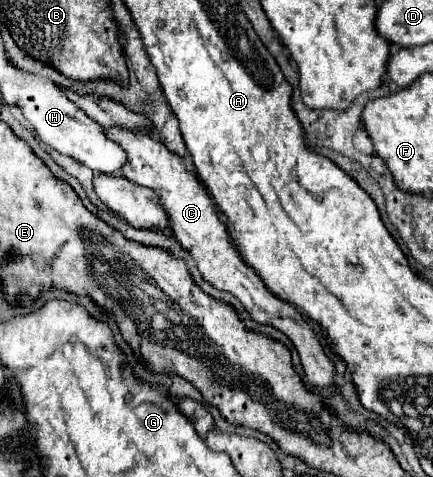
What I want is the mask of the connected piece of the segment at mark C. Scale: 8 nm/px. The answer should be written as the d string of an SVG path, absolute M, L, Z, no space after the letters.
M110 126L110 128L104 128L104 134L110 140L118 142L126 150L128 160L120 168L120 174L124 178L128 178L140 186L152 188L156 192L156 196L162 202L162 208L168 218L172 234L178 238L178 242L186 250L192 252L202 276L210 284L214 284L216 288L228 290L234 296L238 296L242 306L252 314L252 318L256 322L270 324L270 326L278 328L280 332L284 332L294 342L300 362L302 362L302 368L304 368L304 374L310 384L314 384L322 390L338 390L336 366L330 360L330 356L324 352L316 332L310 328L310 324L304 320L304 316L292 304L286 304L270 288L266 288L264 280L256 274L256 270L244 262L242 254L238 252L238 248L228 232L226 222L220 220L220 214L214 210L214 202L206 194L198 176L192 170L188 170L184 158L178 156L176 152L168 150L162 142L156 142L154 138L150 138L148 134L142 134L142 132L134 132L134 130L120 128L120 126Z

